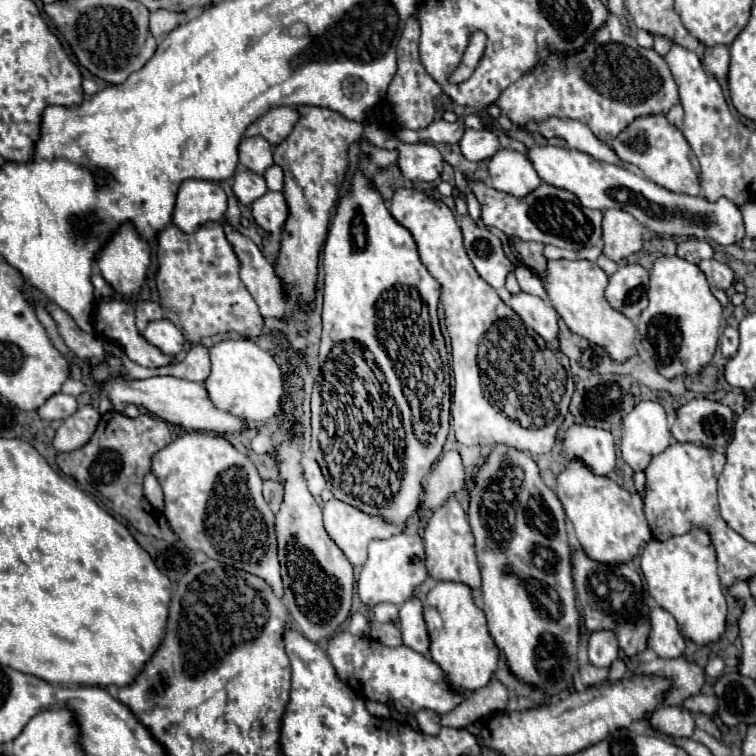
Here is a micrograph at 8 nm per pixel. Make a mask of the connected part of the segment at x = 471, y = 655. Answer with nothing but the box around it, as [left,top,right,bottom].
[424,581,500,693]

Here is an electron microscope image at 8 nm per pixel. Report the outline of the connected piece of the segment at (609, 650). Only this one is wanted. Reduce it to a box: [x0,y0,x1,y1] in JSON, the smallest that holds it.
[588,629,618,667]

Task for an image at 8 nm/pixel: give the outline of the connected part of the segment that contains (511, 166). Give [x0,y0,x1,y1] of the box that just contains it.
[488,149,542,197]

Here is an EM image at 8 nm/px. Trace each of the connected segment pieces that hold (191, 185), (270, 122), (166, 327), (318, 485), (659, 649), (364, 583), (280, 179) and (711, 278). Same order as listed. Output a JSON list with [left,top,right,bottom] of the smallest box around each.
[[172,179,226,233],[246,107,298,145],[144,319,184,355],[302,457,326,495],[648,607,686,659],[358,531,426,605],[264,165,284,191],[698,259,734,291]]

